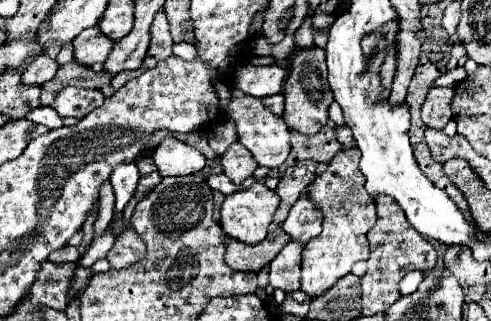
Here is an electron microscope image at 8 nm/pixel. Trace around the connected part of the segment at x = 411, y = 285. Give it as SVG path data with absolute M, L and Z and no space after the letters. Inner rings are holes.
M421 272L405 274L405 276L403 276L403 280L401 280L401 284L399 284L399 286L401 286L401 296L407 296L407 294L415 292L415 290L419 288L421 280L423 280L423 274L421 274Z

